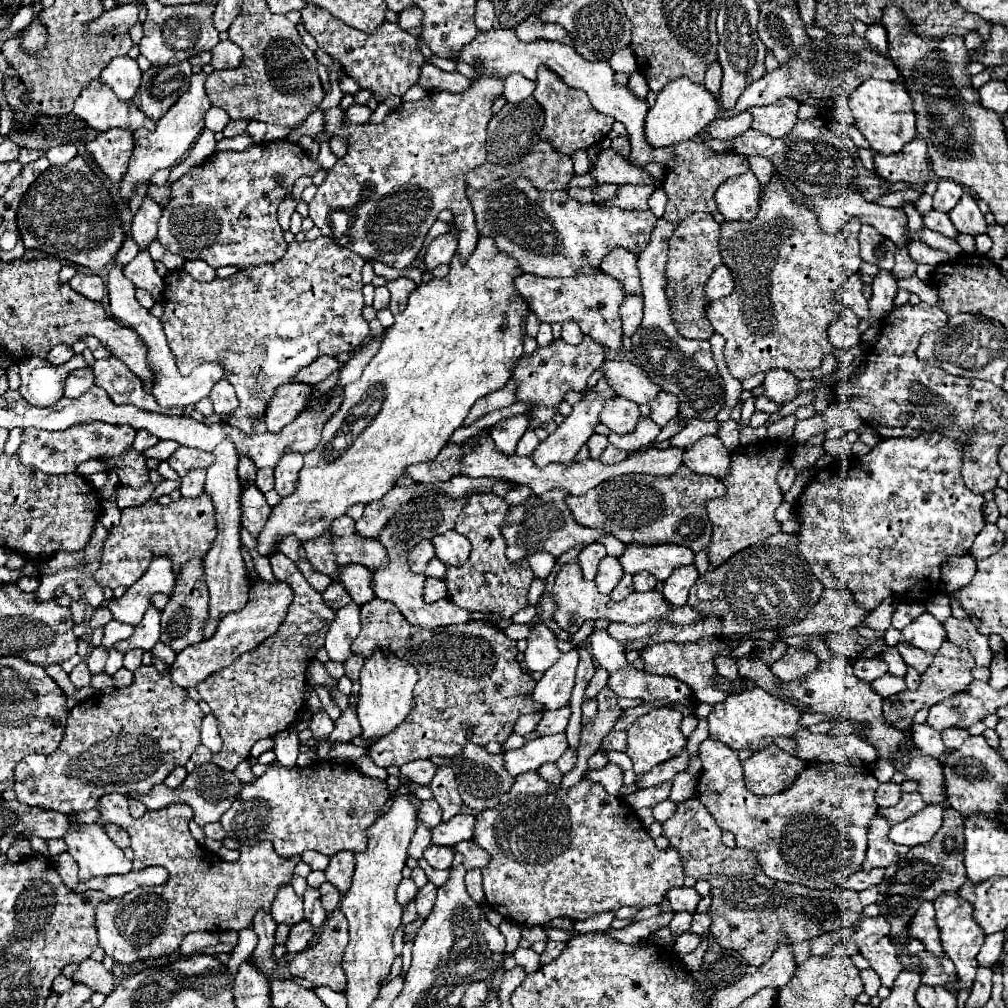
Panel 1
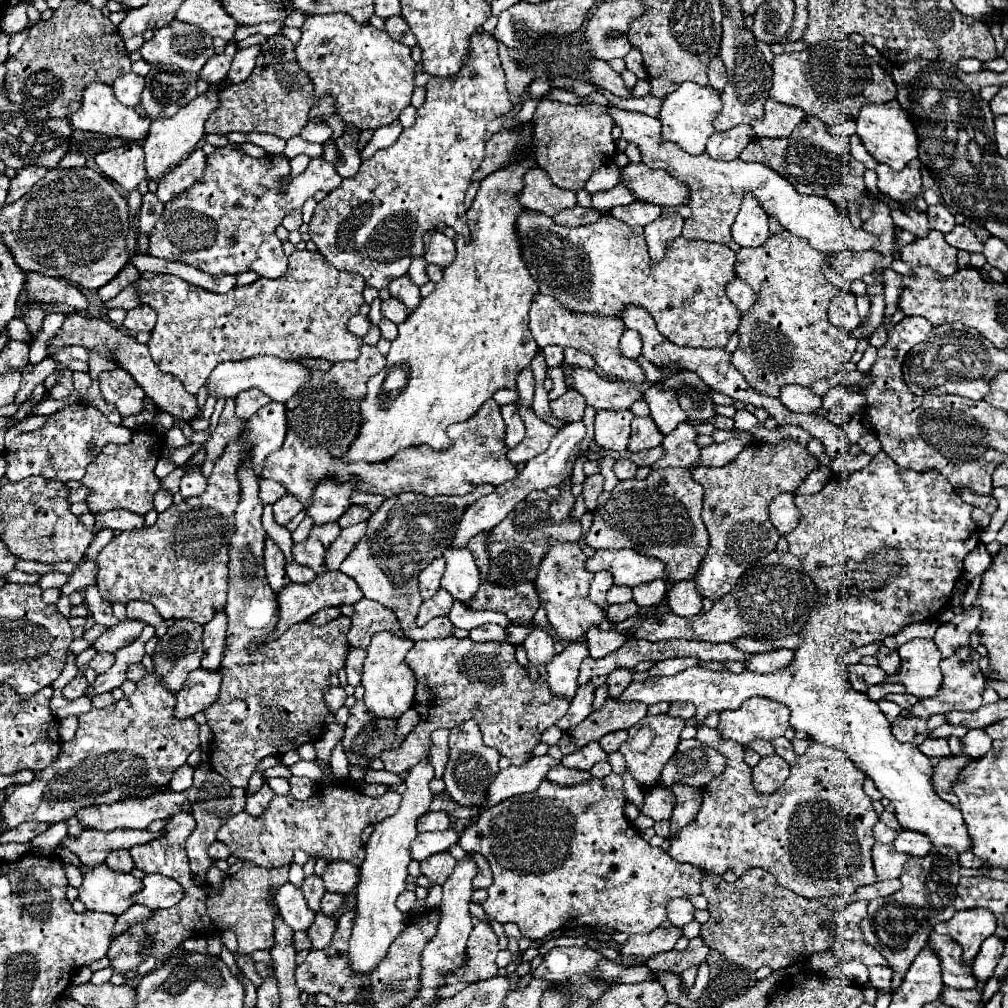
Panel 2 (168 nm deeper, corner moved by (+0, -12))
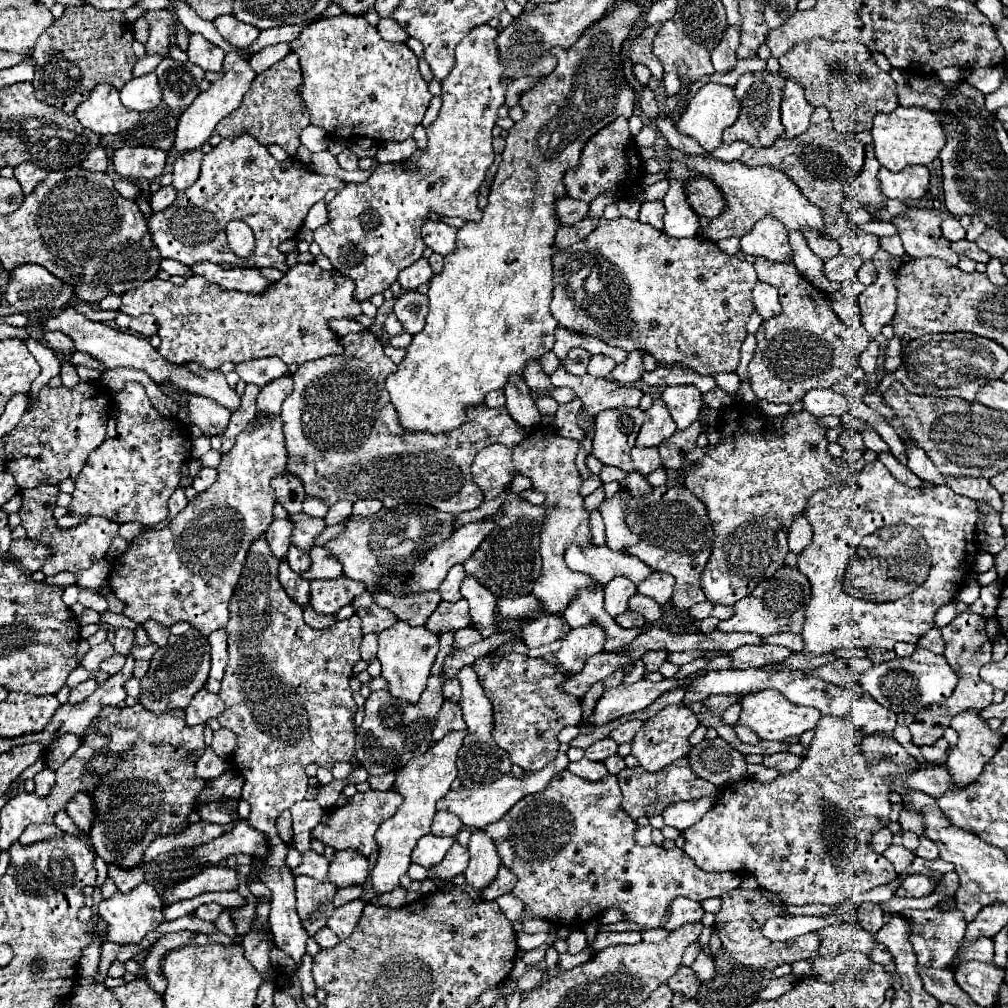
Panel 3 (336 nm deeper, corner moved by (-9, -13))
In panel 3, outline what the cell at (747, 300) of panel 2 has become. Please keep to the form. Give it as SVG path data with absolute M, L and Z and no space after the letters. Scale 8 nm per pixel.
M758 282L752 290L752 296L754 296L754 306L758 310L758 314L768 320L768 318L774 318L776 314L782 312L782 306L780 306L780 300L778 300L778 292L766 284L766 282Z

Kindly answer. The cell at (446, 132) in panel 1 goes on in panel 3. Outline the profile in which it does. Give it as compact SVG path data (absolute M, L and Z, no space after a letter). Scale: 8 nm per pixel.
M484 24L474 28L458 46L456 46L456 64L446 80L442 80L442 108L438 120L428 128L428 152L414 152L404 162L378 164L370 178L362 184L346 184L344 190L328 204L328 222L314 230L314 242L322 248L322 254L332 262L334 270L344 274L356 284L354 298L358 302L368 300L376 292L390 288L398 272L422 258L426 244L420 238L420 228L428 220L428 212L442 216L460 216L462 220L478 222L482 210L476 206L476 190L486 178L488 168L494 162L492 150L492 128L498 120L498 108L504 104L504 94L508 80L502 80L502 62L496 48L498 30Z

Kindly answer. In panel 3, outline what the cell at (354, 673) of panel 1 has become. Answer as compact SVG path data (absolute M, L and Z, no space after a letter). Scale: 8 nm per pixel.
M366 634L360 650L362 650L362 660L372 662L376 658L376 652L378 652L378 636L376 634Z

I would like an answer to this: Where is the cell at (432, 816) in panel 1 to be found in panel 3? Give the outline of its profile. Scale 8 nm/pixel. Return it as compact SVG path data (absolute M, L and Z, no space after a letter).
M436 812L432 822L434 836L456 836L462 830L462 822L452 812Z

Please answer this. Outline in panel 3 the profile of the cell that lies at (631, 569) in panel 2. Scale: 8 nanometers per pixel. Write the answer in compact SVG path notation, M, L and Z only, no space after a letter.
M572 544L568 546L564 558L570 570L588 574L600 584L608 584L616 576L626 576L632 582L640 584L652 574L650 566L646 566L640 558L608 550L608 546Z

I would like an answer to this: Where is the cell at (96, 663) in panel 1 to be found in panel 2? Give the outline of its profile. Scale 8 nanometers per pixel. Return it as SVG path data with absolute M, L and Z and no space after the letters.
M97 653L97 655L89 661L89 667L91 667L93 671L97 671L97 673L107 671L111 665L113 665L113 655L111 655L111 653Z

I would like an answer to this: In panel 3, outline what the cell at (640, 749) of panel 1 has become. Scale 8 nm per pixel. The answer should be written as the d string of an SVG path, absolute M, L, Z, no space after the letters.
M684 704L666 706L654 718L646 720L642 730L634 736L634 740L632 740L632 756L638 758L638 762L640 762L640 766L644 770L658 772L664 766L672 764L674 760L688 754L688 750L692 748L690 742L688 742L688 736L696 730L696 726L698 726L696 714L688 706L684 706Z

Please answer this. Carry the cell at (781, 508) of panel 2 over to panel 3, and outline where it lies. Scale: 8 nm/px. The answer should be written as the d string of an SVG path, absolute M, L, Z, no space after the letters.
M806 516L796 518L794 524L790 526L790 534L788 534L790 552L800 554L808 546L810 540L812 540L812 526L806 522Z

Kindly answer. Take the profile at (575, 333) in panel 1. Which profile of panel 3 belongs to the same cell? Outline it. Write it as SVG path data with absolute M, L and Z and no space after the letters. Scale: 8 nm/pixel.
M592 356L588 362L588 374L592 374L592 376L608 378L614 368L616 368L616 362L608 356Z

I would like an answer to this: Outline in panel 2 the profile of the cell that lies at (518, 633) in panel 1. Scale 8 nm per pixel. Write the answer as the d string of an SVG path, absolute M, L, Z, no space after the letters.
M495 623L481 625L469 631L469 637L473 641L507 641L507 631Z

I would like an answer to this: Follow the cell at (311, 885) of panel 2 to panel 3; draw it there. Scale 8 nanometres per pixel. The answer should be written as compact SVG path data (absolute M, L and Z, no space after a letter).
M308 850L308 852L302 854L300 866L294 868L292 872L294 874L306 874L306 876L312 876L316 880L326 880L326 876L328 876L328 860L324 858L324 854Z

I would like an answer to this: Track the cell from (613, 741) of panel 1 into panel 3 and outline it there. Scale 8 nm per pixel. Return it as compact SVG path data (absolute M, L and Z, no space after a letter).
M628 720L628 722L624 722L620 728L616 728L616 730L610 734L610 738L614 738L618 744L632 742L632 738L636 736L636 732L640 730L642 724L644 724L642 720Z

